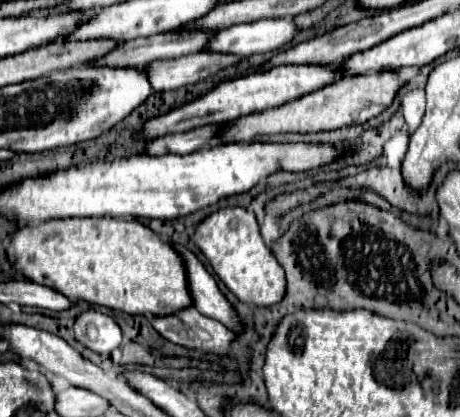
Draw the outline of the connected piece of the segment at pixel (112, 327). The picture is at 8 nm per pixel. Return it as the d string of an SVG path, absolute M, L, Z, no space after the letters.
M94 310L76 316L74 334L86 348L102 356L110 356L112 350L118 348L122 342L122 330L114 322L114 318Z

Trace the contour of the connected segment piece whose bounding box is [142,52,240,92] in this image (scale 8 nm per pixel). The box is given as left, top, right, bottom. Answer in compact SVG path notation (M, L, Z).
M190 54L174 60L154 60L146 68L146 76L150 86L158 90L174 90L180 86L196 84L208 76L218 74L222 68L240 62L238 56L222 56L222 54Z

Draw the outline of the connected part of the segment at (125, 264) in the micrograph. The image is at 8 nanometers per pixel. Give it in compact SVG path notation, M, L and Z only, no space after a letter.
M62 218L32 226L20 226L10 236L6 254L26 280L54 288L56 292L62 292L70 300L74 298L86 300L100 306L122 310L126 314L148 314L148 316L176 314L180 308L192 304L182 258L170 244L166 244L158 234L154 234L148 226L140 224L138 220Z

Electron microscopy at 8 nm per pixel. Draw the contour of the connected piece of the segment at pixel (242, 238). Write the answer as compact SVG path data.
M228 206L206 216L194 224L194 242L208 258L216 276L238 296L238 300L266 306L282 298L282 292L286 290L284 270L276 262L272 250L264 244L258 220L250 208Z

